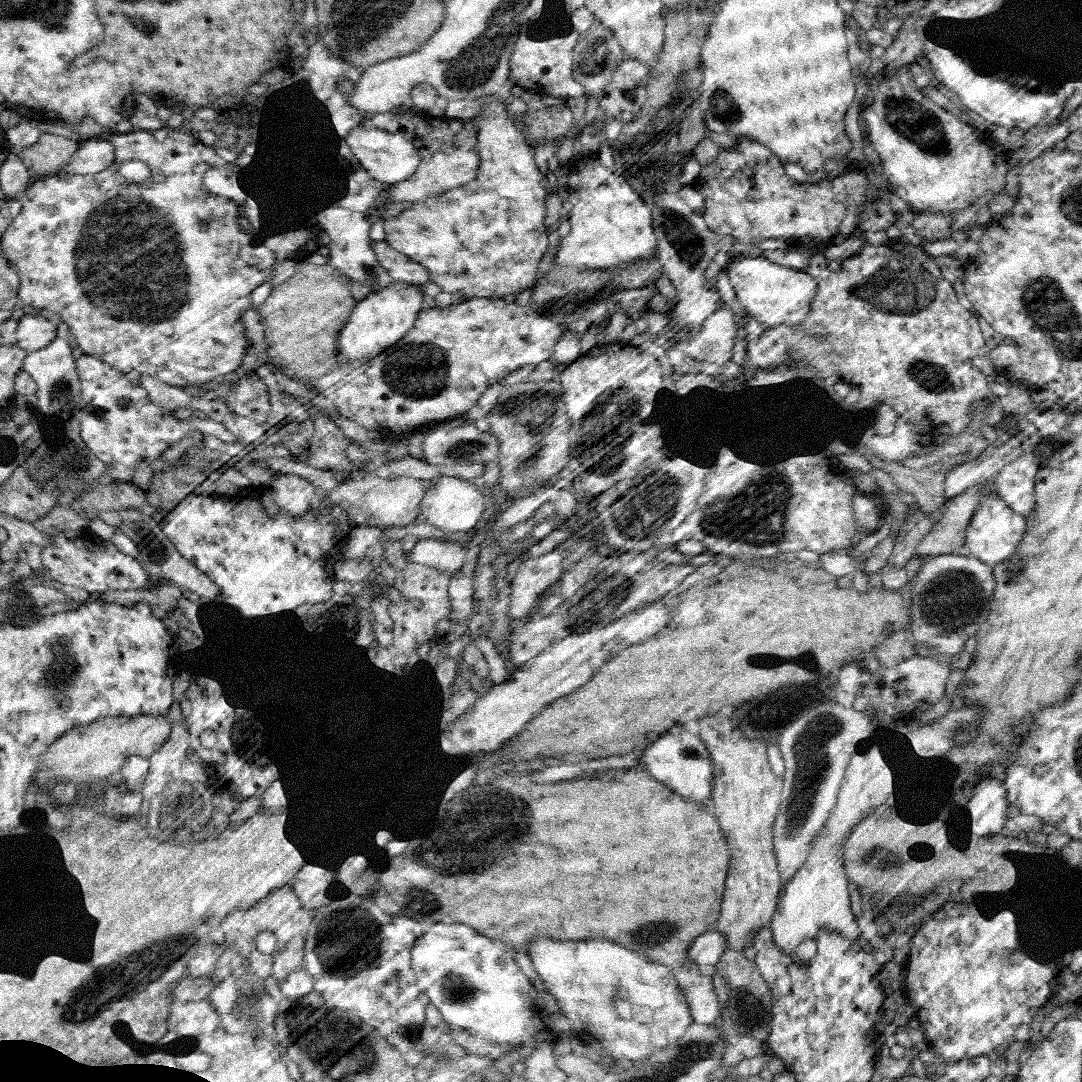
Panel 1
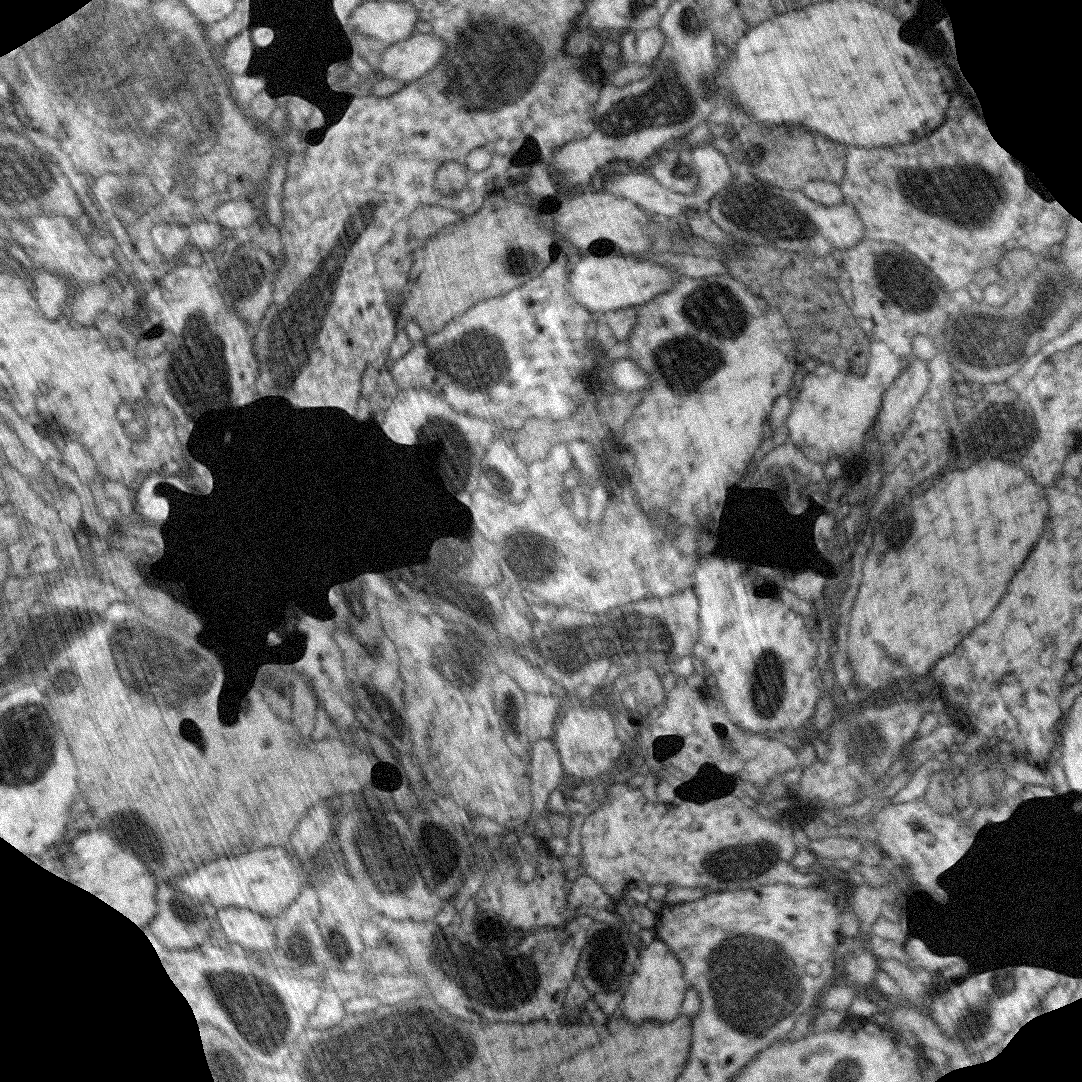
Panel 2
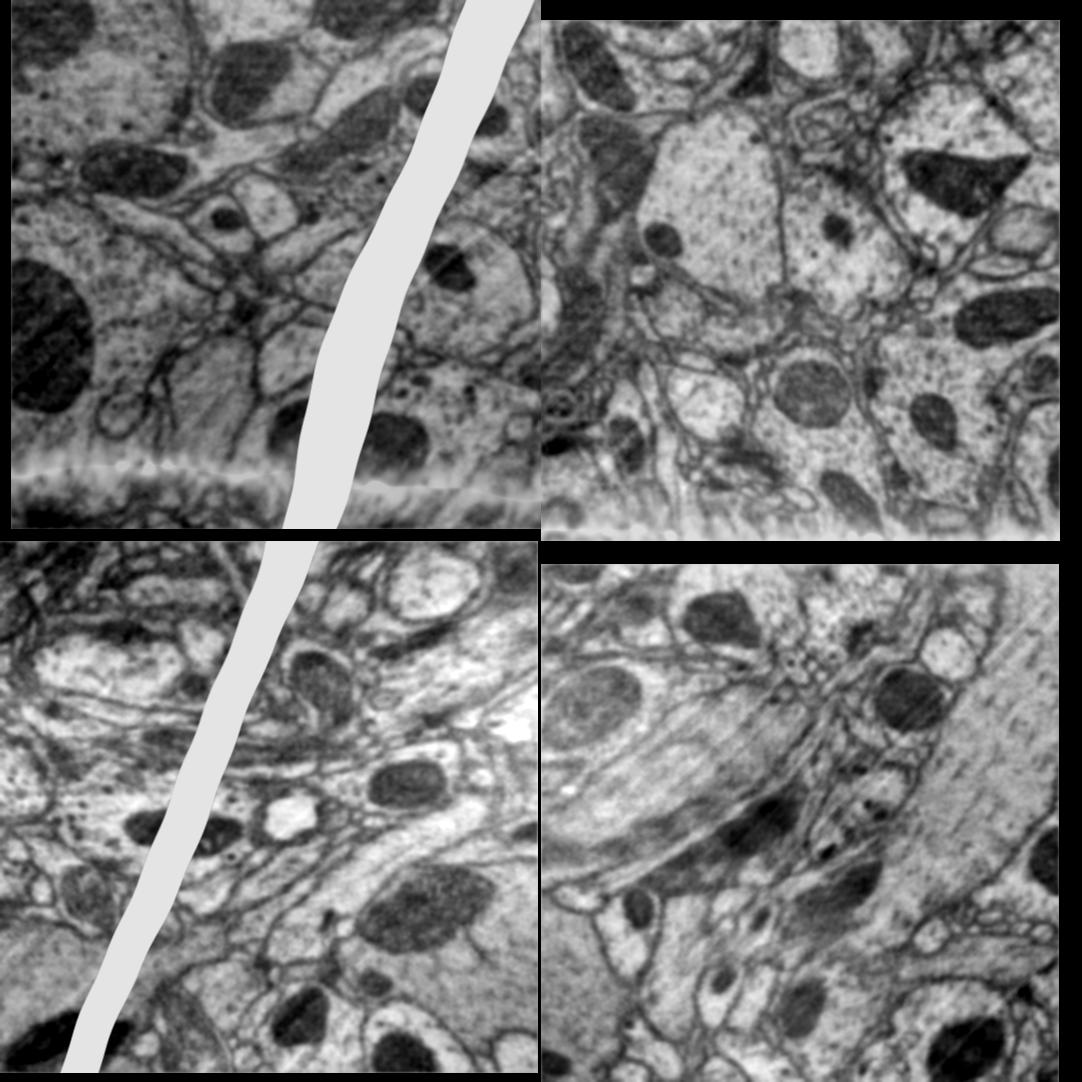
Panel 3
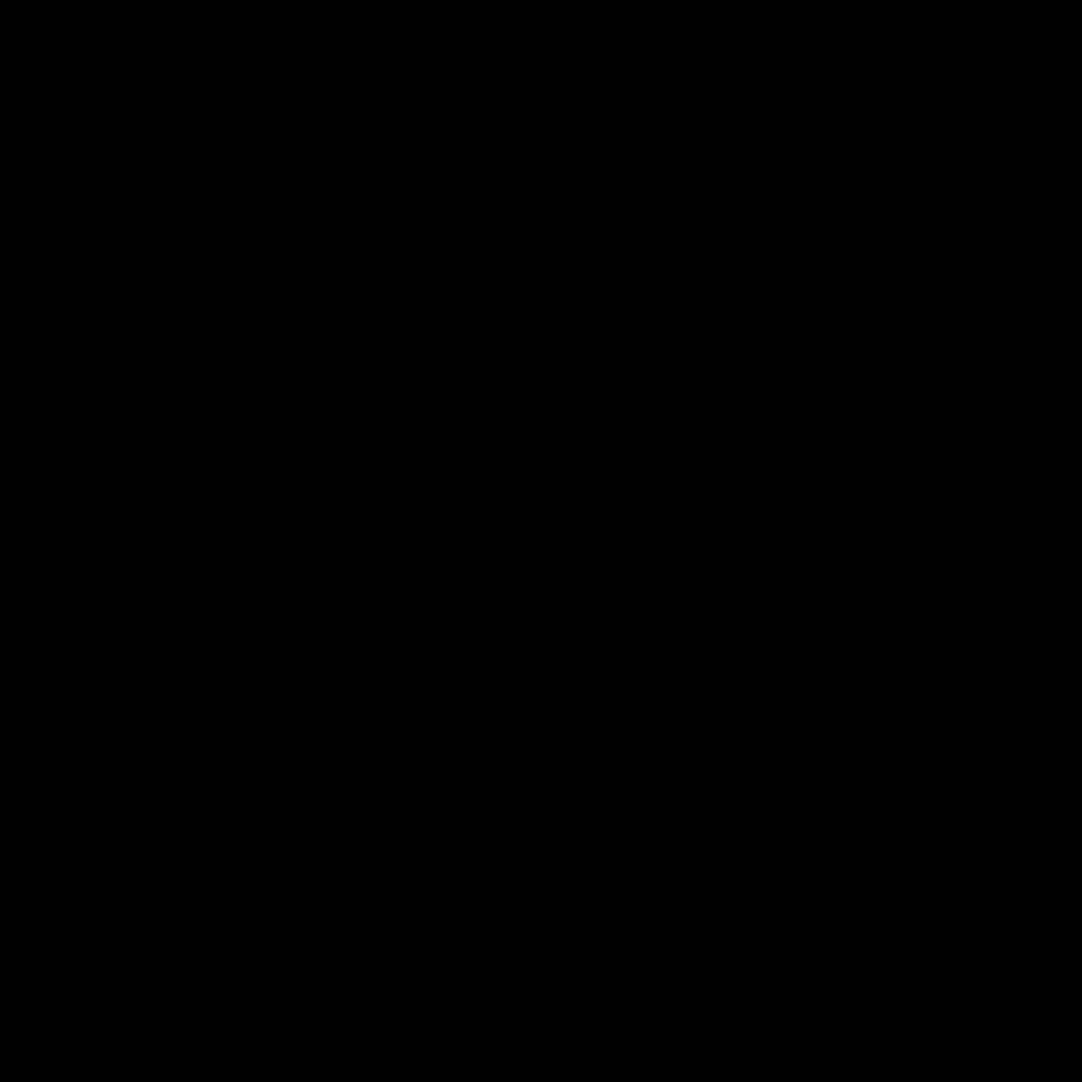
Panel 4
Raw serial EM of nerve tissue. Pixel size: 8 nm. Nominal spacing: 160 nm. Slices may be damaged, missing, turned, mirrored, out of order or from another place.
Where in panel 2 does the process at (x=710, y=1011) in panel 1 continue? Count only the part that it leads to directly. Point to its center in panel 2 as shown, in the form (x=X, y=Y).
(x=183, y=923)

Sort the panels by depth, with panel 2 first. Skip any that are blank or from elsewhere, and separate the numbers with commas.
2, 3, 1

